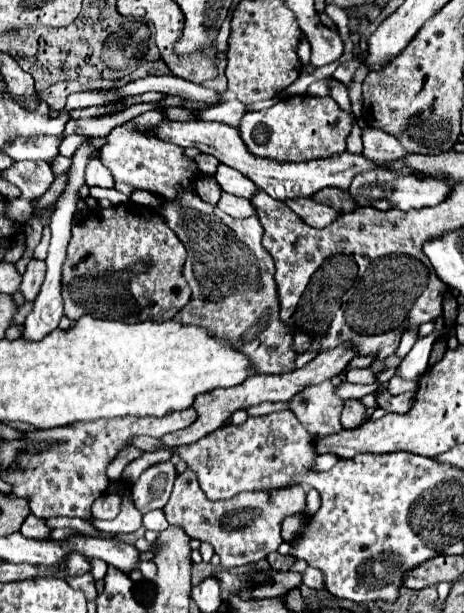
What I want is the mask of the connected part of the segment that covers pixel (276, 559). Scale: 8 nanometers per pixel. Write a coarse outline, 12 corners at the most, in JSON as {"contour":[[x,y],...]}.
{"contour":[[279,552],[267,556],[273,570],[287,570],[293,556],[281,556]]}

